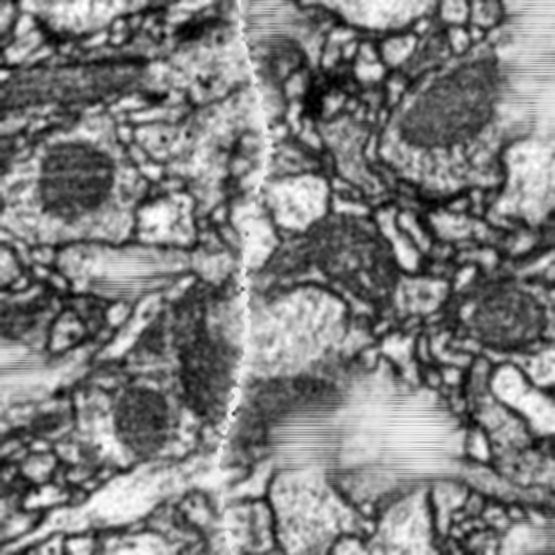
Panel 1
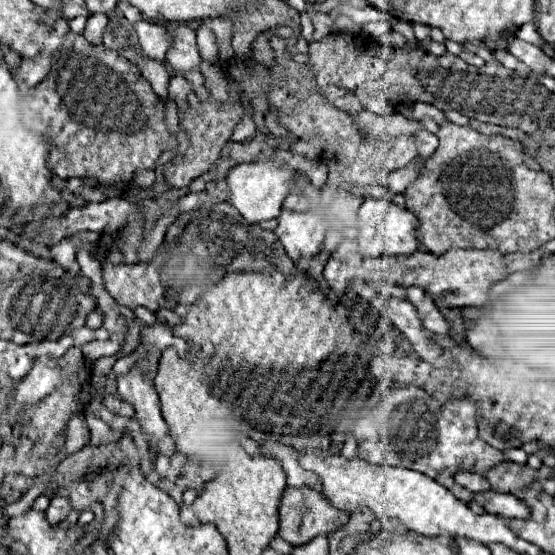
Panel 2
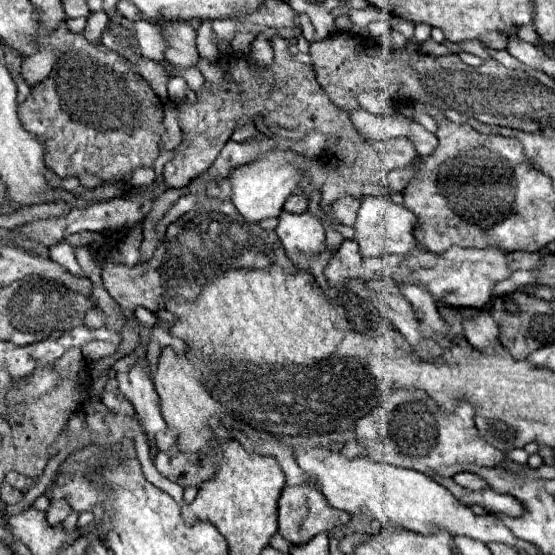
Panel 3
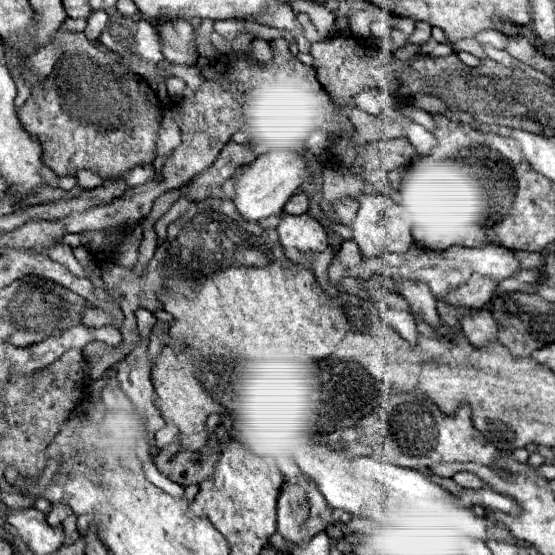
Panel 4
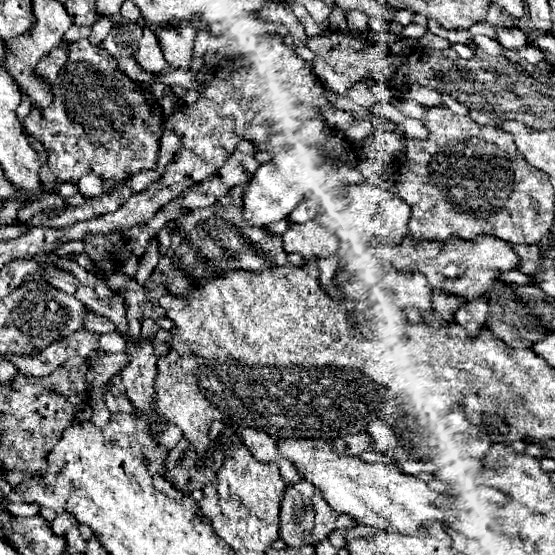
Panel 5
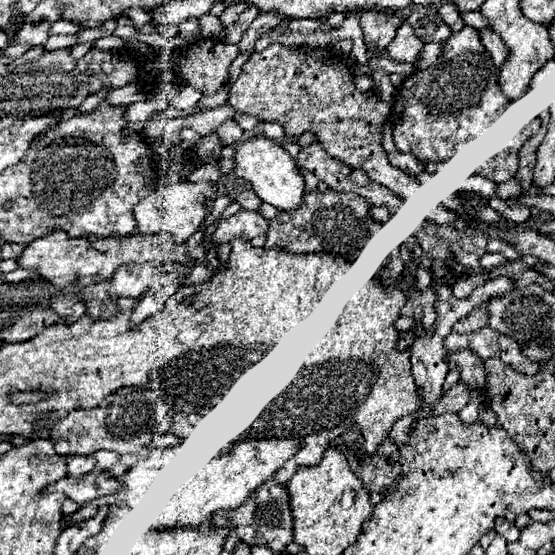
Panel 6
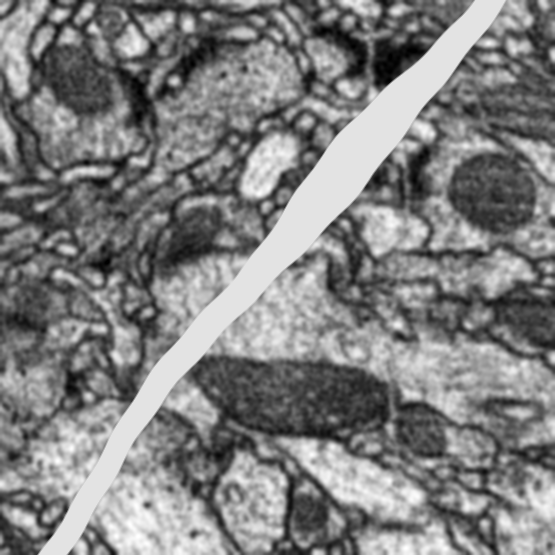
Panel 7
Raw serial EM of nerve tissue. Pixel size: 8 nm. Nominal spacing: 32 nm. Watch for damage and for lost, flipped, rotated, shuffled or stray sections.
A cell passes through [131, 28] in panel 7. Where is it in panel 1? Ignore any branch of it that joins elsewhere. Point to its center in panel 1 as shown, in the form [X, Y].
[395, 49]

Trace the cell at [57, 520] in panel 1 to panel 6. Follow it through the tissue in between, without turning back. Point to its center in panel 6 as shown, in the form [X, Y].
[186, 497]

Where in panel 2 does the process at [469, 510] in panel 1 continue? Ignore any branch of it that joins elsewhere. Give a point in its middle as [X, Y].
[78, 492]

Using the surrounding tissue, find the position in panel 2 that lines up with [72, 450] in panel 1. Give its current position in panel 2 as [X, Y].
[482, 460]

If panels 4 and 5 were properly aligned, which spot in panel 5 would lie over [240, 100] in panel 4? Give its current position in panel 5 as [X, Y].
[245, 107]

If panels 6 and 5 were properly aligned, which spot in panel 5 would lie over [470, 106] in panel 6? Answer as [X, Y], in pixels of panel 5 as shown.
[81, 120]

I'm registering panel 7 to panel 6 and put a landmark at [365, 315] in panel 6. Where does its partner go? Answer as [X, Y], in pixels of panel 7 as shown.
[187, 302]

